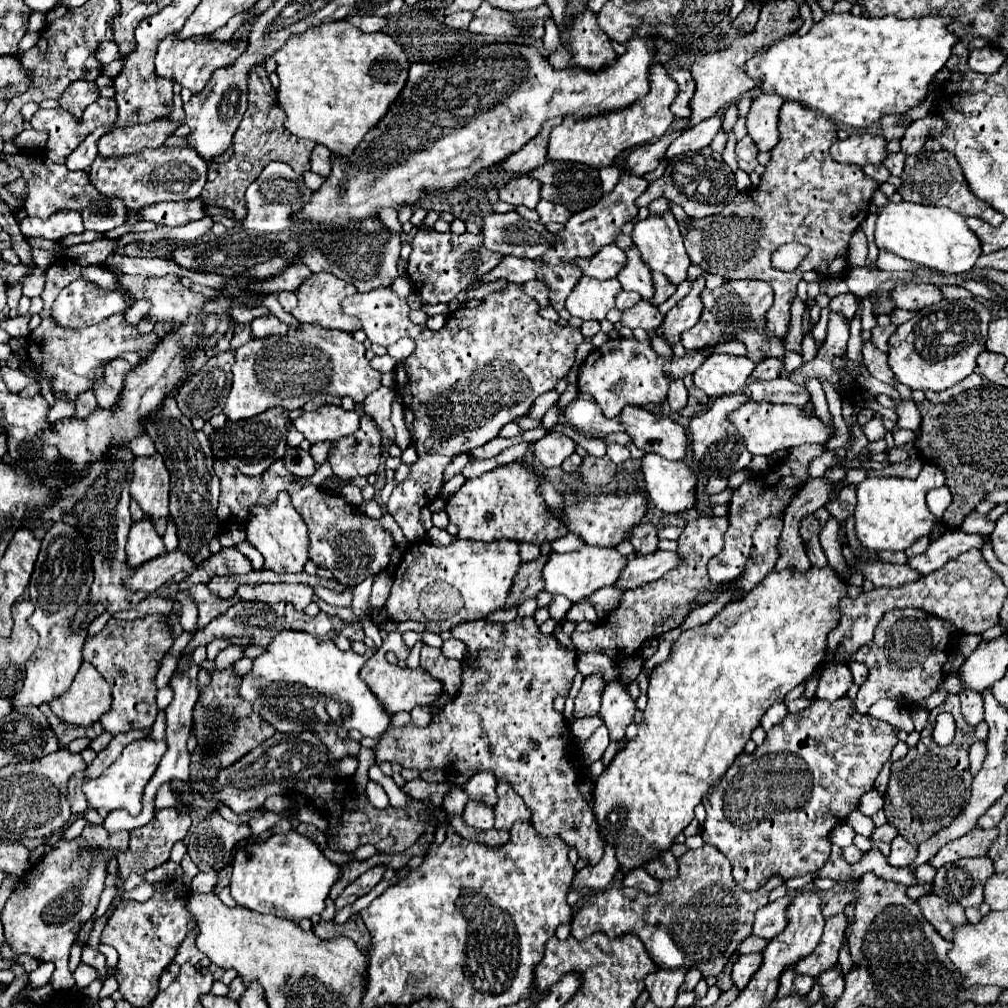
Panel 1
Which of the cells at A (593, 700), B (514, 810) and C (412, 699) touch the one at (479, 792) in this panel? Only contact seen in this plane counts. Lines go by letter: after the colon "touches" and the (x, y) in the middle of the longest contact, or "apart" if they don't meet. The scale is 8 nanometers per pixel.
A: apart
B: touches (496, 794)
C: apart

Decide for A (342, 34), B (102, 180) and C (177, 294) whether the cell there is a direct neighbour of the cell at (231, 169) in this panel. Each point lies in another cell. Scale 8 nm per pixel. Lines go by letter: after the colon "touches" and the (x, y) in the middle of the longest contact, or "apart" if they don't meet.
A: touches (285, 121)
B: touches (206, 179)
C: apart

